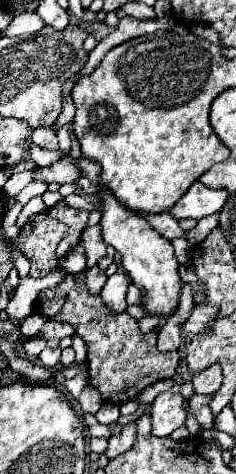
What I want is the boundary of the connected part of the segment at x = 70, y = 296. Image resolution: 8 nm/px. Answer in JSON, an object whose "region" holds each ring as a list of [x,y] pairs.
{"region":[[[71,274],[63,278],[57,288],[45,290],[37,298],[37,308],[45,318],[55,318],[61,322],[69,322],[75,328],[87,348],[87,372],[89,384],[99,390],[103,402],[107,404],[123,404],[141,394],[147,386],[171,378],[175,374],[179,354],[177,352],[159,352],[155,346],[157,332],[143,334],[135,318],[127,312],[113,314],[107,310],[99,296],[89,296],[85,284],[73,280]]]}

